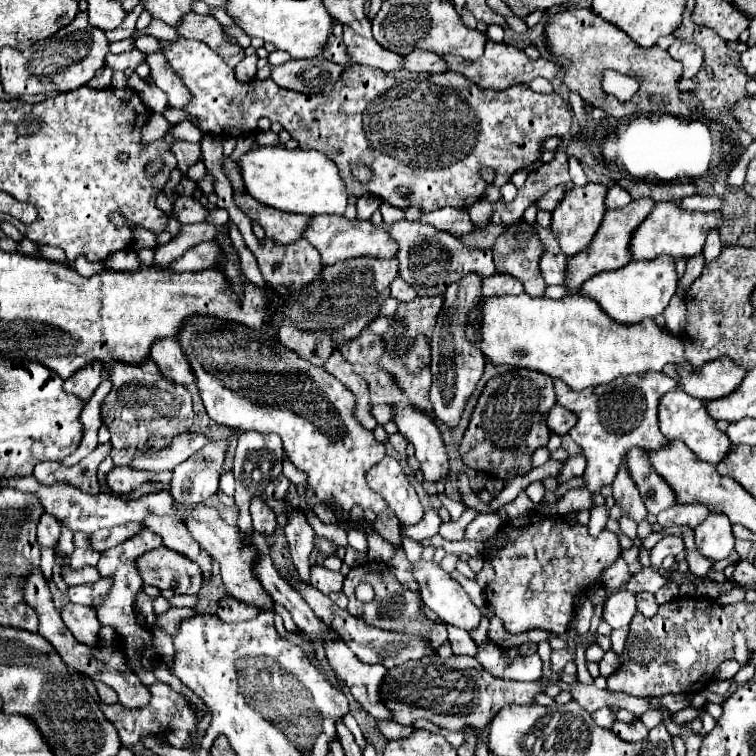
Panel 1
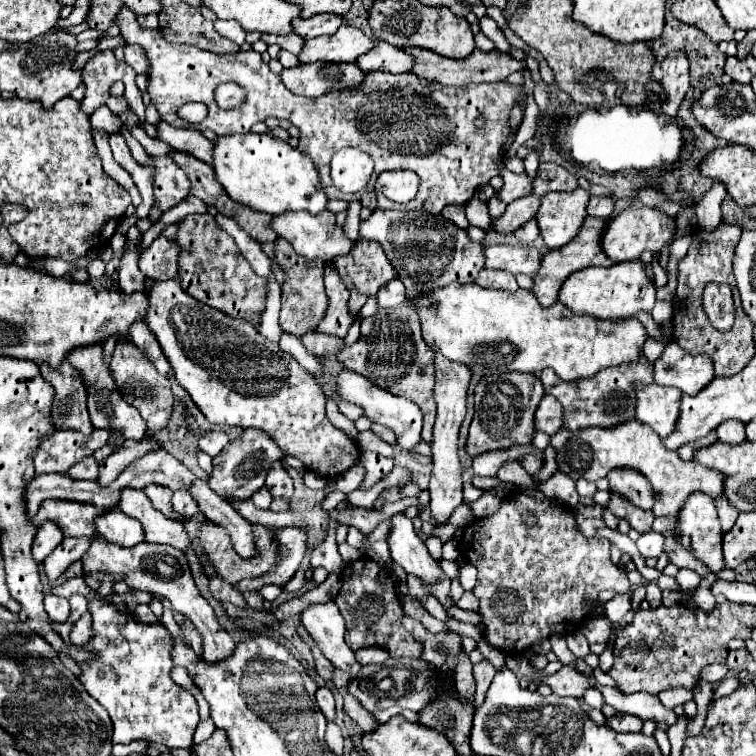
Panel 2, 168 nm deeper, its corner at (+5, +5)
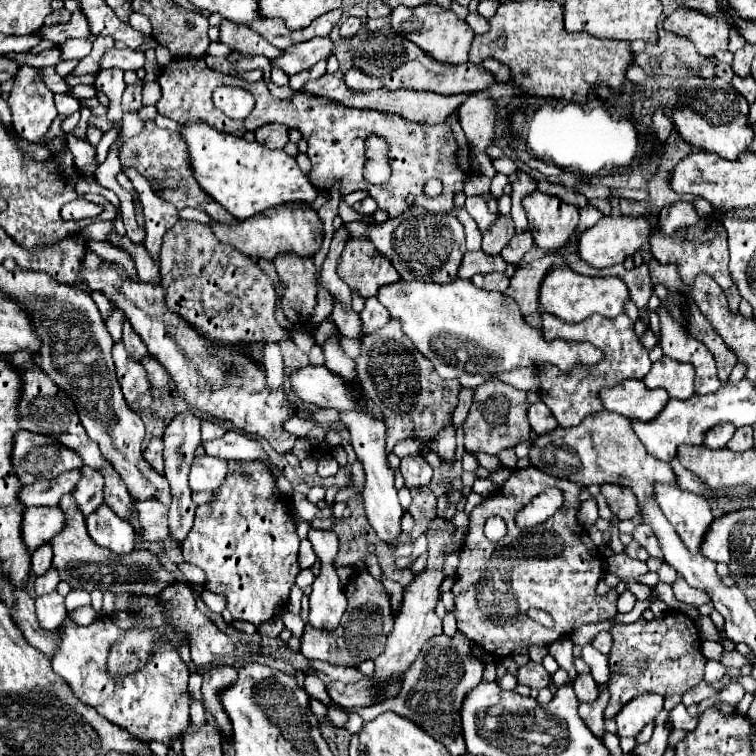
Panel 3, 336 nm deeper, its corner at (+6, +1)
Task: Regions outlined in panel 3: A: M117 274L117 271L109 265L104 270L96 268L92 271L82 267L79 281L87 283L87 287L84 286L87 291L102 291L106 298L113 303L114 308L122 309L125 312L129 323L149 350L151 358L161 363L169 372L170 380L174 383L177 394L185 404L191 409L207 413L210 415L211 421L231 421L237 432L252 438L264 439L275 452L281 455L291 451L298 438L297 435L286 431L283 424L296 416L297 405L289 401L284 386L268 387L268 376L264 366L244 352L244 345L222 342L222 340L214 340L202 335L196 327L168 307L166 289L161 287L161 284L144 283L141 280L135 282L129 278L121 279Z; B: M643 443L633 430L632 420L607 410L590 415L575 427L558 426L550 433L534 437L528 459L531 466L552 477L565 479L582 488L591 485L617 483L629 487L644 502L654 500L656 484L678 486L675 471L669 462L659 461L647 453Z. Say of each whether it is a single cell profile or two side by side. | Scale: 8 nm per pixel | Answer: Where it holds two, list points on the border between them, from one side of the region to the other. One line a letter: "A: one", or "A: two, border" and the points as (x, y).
A: one
B: one

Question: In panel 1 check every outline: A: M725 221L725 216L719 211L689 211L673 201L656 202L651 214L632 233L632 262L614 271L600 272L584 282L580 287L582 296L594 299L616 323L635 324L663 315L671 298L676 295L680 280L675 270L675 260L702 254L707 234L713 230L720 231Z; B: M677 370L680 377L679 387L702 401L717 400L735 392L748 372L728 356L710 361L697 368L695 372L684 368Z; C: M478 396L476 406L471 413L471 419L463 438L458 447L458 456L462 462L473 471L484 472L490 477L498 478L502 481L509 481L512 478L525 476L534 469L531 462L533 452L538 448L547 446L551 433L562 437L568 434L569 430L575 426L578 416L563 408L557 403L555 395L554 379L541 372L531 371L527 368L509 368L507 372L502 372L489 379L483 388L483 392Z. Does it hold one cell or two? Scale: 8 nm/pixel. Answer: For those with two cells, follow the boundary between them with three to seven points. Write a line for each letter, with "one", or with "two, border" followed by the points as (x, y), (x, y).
A: two, border (676, 258), (671, 255), (661, 254), (653, 259), (632, 260)
B: one
C: two, border (556, 402), (546, 416), (546, 424), (551, 432)

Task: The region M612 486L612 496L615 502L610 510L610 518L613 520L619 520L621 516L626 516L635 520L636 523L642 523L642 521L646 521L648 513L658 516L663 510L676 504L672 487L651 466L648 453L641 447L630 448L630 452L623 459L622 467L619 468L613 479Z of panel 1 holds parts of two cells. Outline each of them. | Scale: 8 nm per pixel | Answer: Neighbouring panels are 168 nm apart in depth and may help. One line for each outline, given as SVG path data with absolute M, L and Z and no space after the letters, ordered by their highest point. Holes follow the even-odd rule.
M630 448L625 459L631 479L639 490L647 513L658 516L663 510L675 506L676 497L673 495L672 487L651 466L644 448Z
M623 459L622 467L619 468L612 483L614 506L610 510L610 518L613 520L621 519L626 516L635 520L636 523L646 521L647 510L641 499L639 490L629 474L627 461Z

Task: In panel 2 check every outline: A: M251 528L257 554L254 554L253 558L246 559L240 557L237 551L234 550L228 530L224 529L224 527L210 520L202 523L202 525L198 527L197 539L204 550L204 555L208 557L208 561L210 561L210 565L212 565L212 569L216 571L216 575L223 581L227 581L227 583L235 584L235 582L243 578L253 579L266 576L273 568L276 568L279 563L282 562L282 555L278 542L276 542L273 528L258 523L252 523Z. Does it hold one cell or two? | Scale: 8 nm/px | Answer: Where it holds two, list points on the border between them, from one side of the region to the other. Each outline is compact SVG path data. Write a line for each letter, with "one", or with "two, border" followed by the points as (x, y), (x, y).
A: one

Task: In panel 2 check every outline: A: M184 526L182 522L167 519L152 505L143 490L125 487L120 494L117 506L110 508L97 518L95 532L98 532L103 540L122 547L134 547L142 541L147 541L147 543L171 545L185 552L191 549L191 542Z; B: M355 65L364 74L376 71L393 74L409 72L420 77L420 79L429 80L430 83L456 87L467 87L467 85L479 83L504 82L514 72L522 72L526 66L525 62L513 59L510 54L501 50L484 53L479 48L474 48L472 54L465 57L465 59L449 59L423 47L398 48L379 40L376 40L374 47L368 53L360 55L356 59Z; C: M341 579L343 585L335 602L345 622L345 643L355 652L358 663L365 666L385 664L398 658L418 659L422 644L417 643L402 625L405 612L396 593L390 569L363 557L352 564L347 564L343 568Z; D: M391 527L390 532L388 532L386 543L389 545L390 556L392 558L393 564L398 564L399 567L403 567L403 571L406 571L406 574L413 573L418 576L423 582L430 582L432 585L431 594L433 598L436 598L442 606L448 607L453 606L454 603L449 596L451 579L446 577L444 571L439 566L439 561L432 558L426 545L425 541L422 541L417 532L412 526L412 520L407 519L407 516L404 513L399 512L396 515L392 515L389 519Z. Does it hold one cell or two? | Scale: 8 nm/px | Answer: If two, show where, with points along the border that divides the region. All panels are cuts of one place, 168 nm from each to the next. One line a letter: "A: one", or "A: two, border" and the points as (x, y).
A: two, border (117, 505), (125, 514), (135, 518), (141, 524), (145, 540)
B: two, border (403, 48), (413, 59), (413, 65), (409, 71)
C: two, border (355, 652), (364, 646), (376, 645), (383, 647), (388, 652), (390, 659)
D: one

